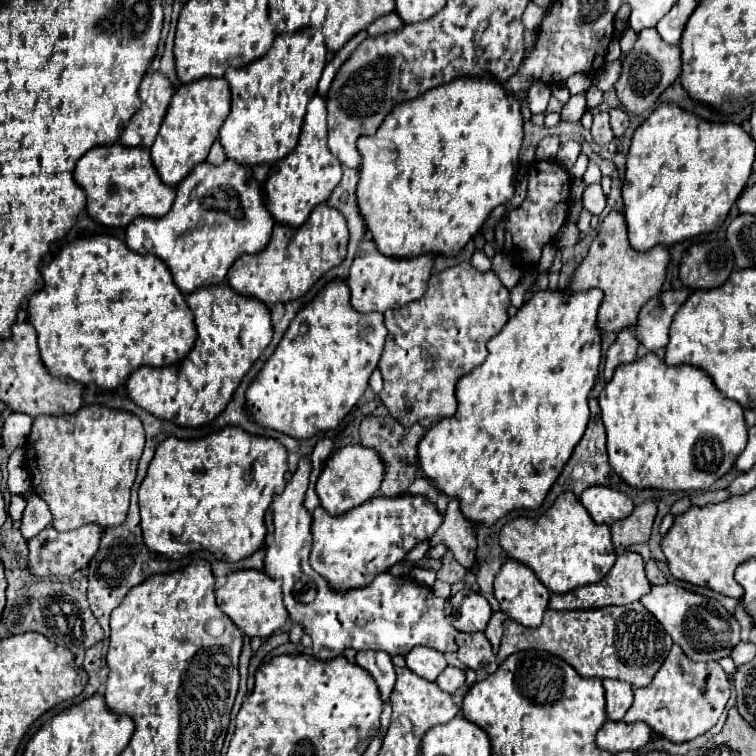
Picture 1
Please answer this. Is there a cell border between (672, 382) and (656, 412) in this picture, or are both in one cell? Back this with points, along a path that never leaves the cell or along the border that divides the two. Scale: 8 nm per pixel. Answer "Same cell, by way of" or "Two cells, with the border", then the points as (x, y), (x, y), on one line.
Same cell, by way of (665, 397)

